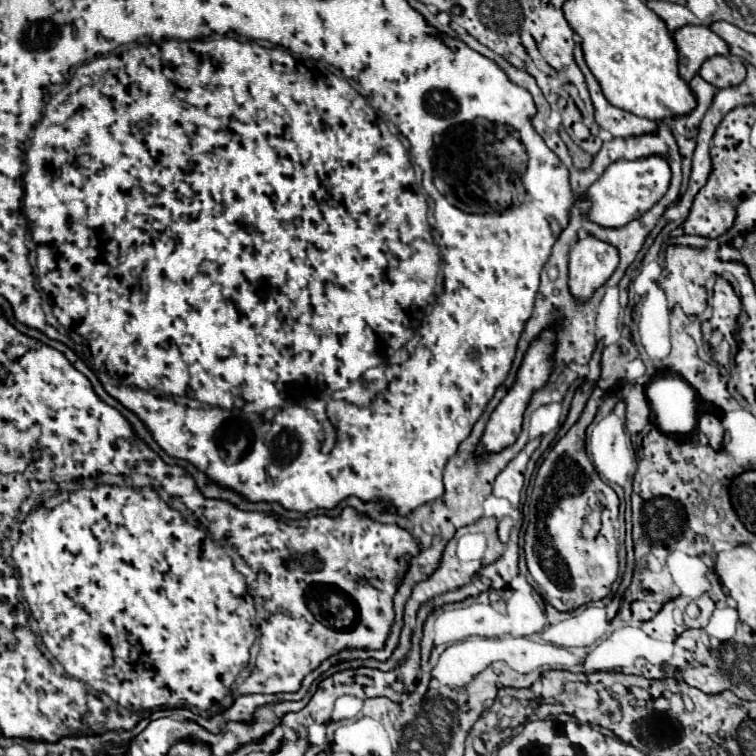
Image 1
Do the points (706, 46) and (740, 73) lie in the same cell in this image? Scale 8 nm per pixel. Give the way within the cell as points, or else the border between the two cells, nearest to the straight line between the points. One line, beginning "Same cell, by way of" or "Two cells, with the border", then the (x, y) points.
Two cells, with the border (699, 74), (700, 67), (708, 59), (710, 59), (710, 57), (715, 57), (716, 55), (730, 55)

